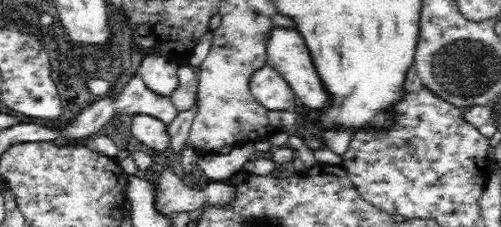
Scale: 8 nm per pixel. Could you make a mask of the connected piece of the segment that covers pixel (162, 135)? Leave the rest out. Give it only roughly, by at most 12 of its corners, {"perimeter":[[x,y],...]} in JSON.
{"perimeter":[[136,114],[134,138],[160,154],[169,153],[164,121]]}

